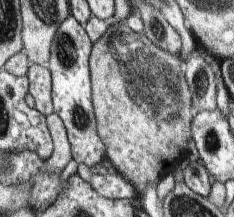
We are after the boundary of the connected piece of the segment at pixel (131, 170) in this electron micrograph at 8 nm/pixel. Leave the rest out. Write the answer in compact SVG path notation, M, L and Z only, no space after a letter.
M126 20L118 23L111 22L105 34L95 42L90 63L91 82L94 82L94 103L98 121L98 133L106 145L106 157L109 158L118 172L133 184L139 196L141 196L145 189L150 188L153 184L157 184L157 181L161 180L166 174L175 174L175 170L179 170L182 163L187 161L187 150L191 150L191 142L195 142L193 124L195 115L199 114L200 110L195 108L194 94L187 82L187 66L184 65L180 54L171 54L171 51L166 51L155 46L155 43L151 42L151 39L148 39L144 33L136 33L135 30L131 30Z

